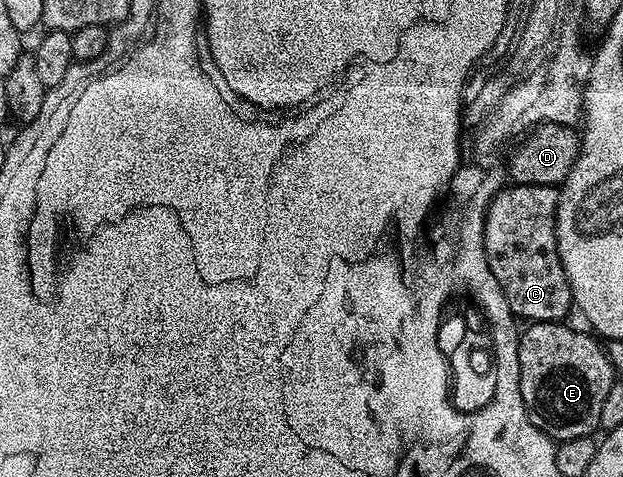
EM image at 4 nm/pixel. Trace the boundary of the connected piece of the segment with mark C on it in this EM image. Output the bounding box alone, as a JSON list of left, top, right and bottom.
[483,183,573,324]

